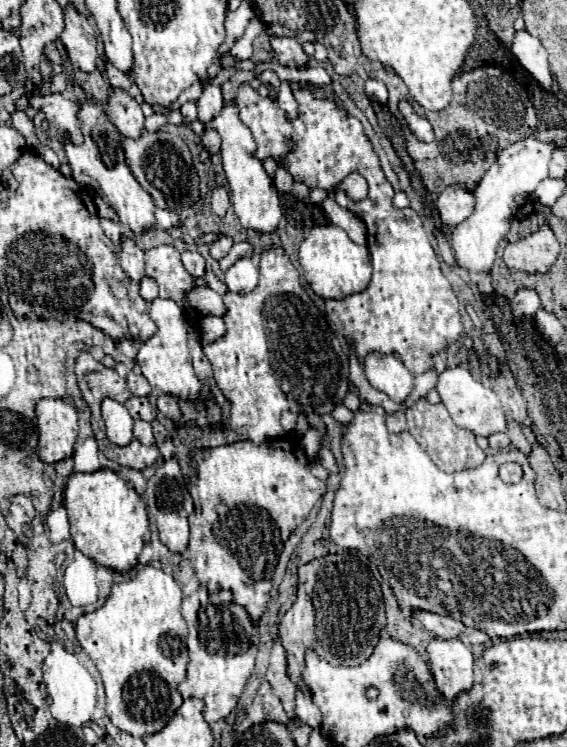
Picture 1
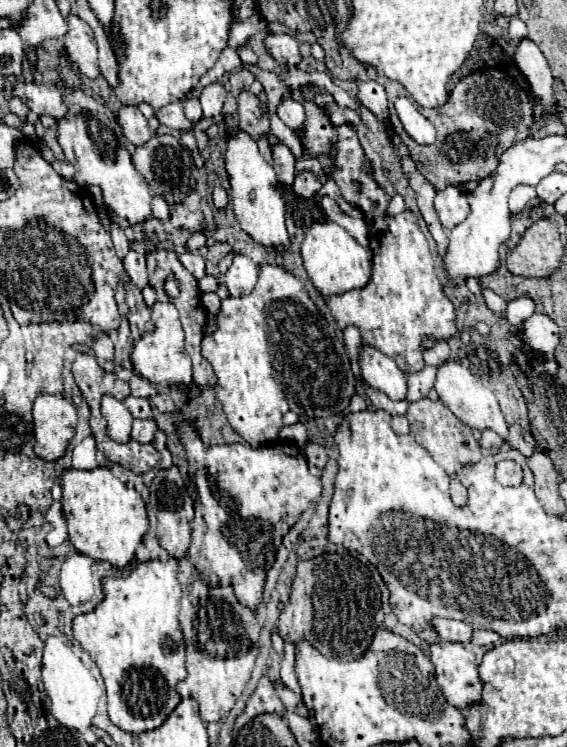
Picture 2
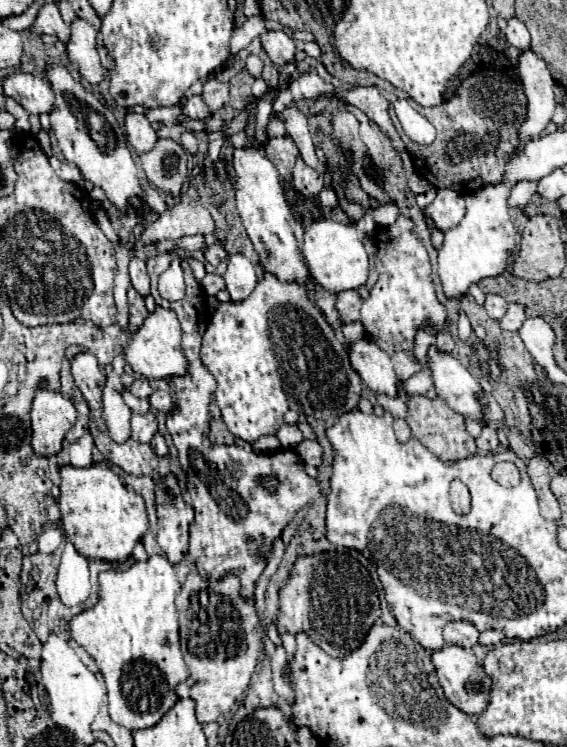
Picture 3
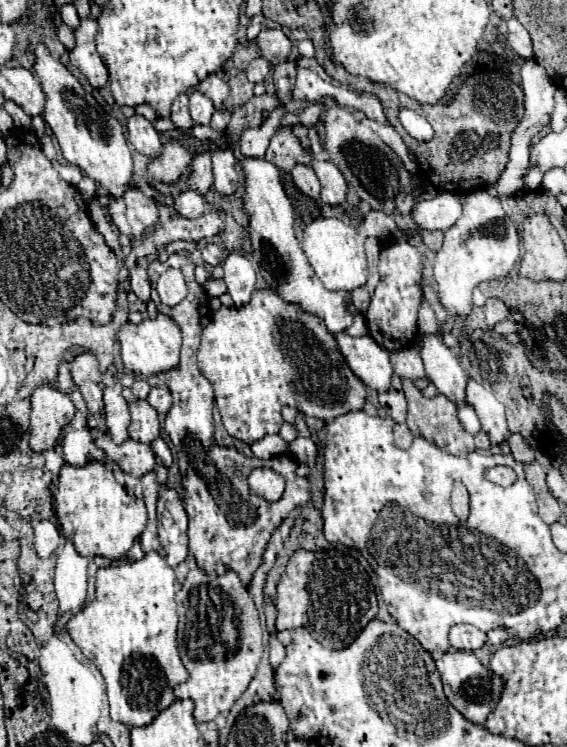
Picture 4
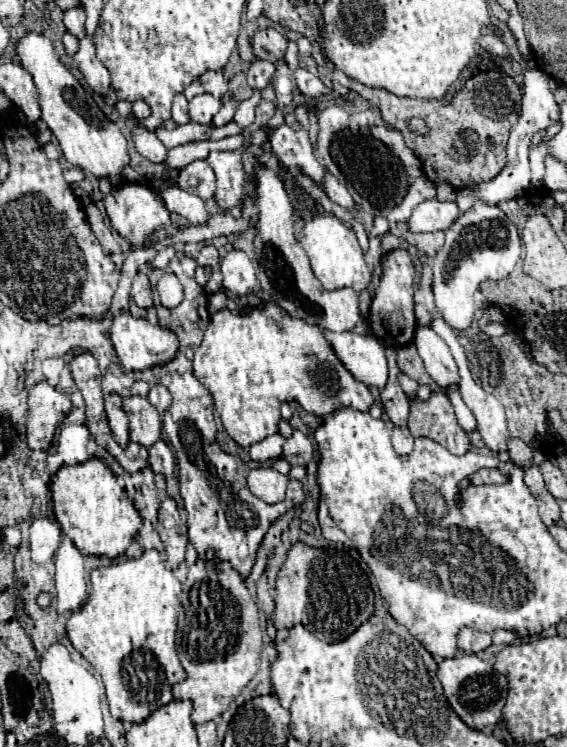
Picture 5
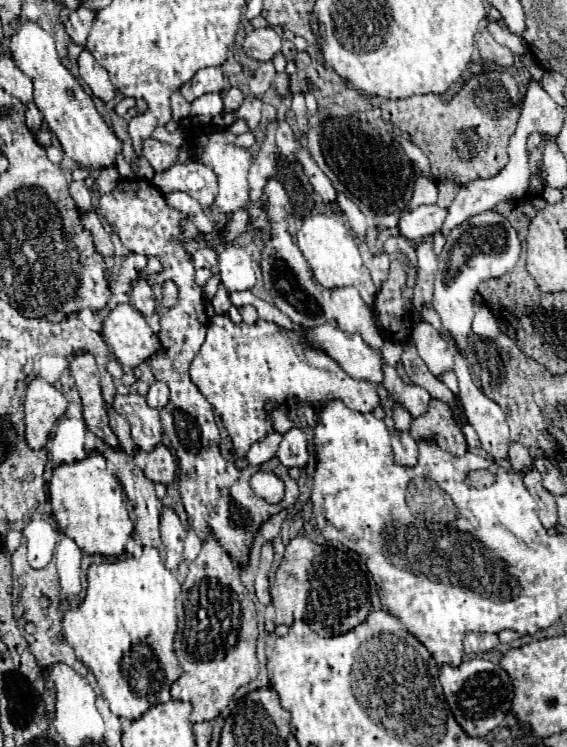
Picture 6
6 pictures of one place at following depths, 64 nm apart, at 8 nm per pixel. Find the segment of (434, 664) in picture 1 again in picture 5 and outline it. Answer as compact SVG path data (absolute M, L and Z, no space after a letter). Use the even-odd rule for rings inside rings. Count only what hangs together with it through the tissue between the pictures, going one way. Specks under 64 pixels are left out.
M460 654L456 658L444 658L438 664L438 678L444 686L444 694L454 712L474 730L494 726L502 718L502 708L508 694L508 678L494 670L492 664L480 660L476 654Z

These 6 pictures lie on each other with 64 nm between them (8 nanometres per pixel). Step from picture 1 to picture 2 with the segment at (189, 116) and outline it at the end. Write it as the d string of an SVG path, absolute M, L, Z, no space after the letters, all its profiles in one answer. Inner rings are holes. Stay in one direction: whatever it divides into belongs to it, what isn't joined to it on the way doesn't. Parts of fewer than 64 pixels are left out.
M190 98L190 100L184 102L184 114L186 114L188 120L194 120L194 122L198 122L202 118L202 110L200 110L198 98Z

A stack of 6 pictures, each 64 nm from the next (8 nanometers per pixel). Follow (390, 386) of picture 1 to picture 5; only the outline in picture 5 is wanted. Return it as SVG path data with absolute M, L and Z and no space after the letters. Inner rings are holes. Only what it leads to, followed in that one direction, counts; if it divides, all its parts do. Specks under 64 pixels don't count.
M326 332L336 356L346 370L360 382L376 388L384 388L388 382L388 364L384 346L374 336L360 336L354 332Z

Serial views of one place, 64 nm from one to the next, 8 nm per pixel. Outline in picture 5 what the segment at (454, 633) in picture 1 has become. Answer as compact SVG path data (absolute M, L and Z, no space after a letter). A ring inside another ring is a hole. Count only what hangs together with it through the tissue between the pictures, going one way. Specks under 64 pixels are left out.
M460 628L460 632L456 634L456 642L458 642L458 648L466 654L470 652L480 652L484 648L488 648L492 644L492 638L490 634L486 632L480 632L476 628Z

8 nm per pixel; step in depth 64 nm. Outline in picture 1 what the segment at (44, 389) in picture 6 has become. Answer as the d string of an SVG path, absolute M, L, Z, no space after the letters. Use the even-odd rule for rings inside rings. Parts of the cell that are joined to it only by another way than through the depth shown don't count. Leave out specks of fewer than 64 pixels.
M44 398L36 404L36 418L38 418L38 454L40 460L46 464L56 464L60 460L66 460L72 456L72 448L78 434L78 412L68 400L56 400L56 398Z

